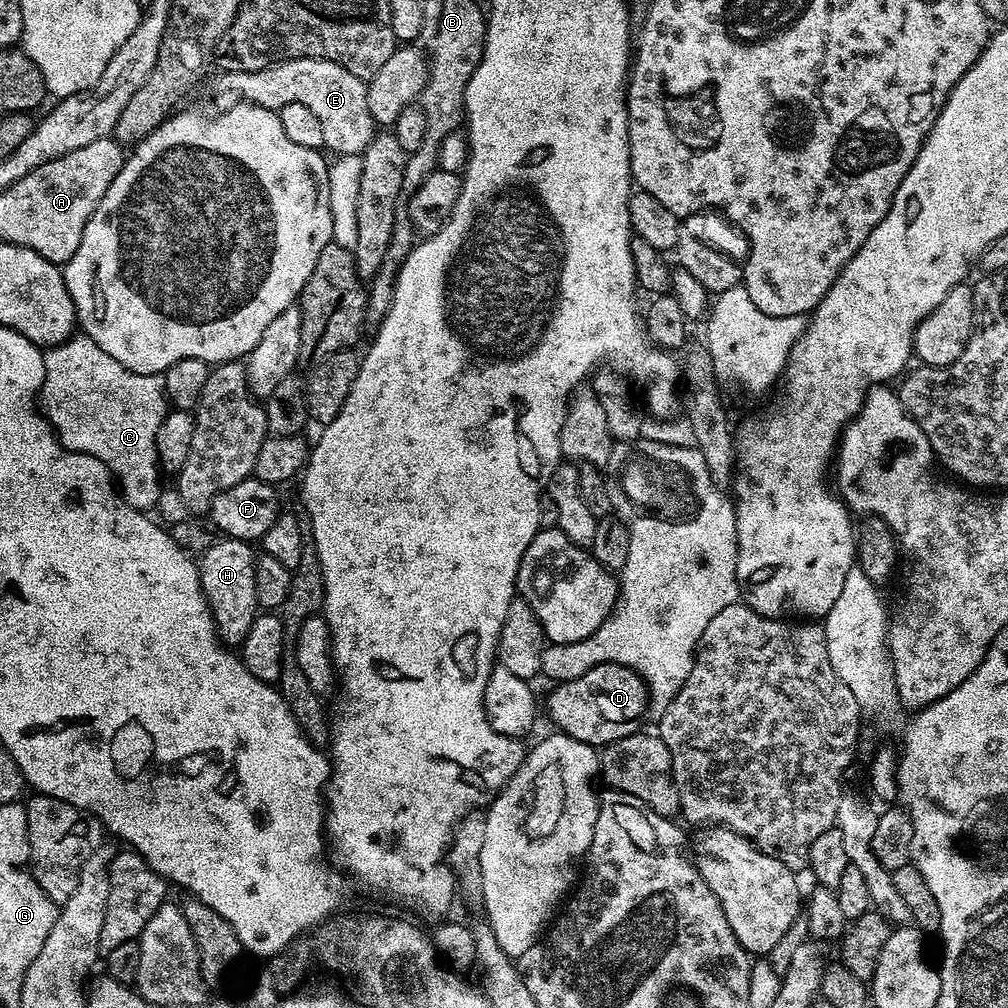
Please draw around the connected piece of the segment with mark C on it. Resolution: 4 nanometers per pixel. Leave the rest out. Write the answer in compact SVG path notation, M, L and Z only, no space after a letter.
M76 334L65 344L56 344L44 352L44 381L40 387L38 404L42 412L44 407L43 415L46 420L48 415L47 423L64 448L72 452L84 452L106 465L120 489L123 503L129 509L152 510L157 507L162 489L162 468L157 459L155 435L170 408L164 394L163 375L147 376L131 372L122 366L122 362L110 358L110 354L106 354L106 350L102 350L102 346L98 346L91 338Z

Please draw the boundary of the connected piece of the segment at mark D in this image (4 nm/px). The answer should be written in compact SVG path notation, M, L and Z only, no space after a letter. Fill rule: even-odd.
M599 664L586 670L582 678L557 683L553 688L548 696L549 718L563 735L593 746L607 746L637 731L636 723L649 707L644 679L621 664Z

